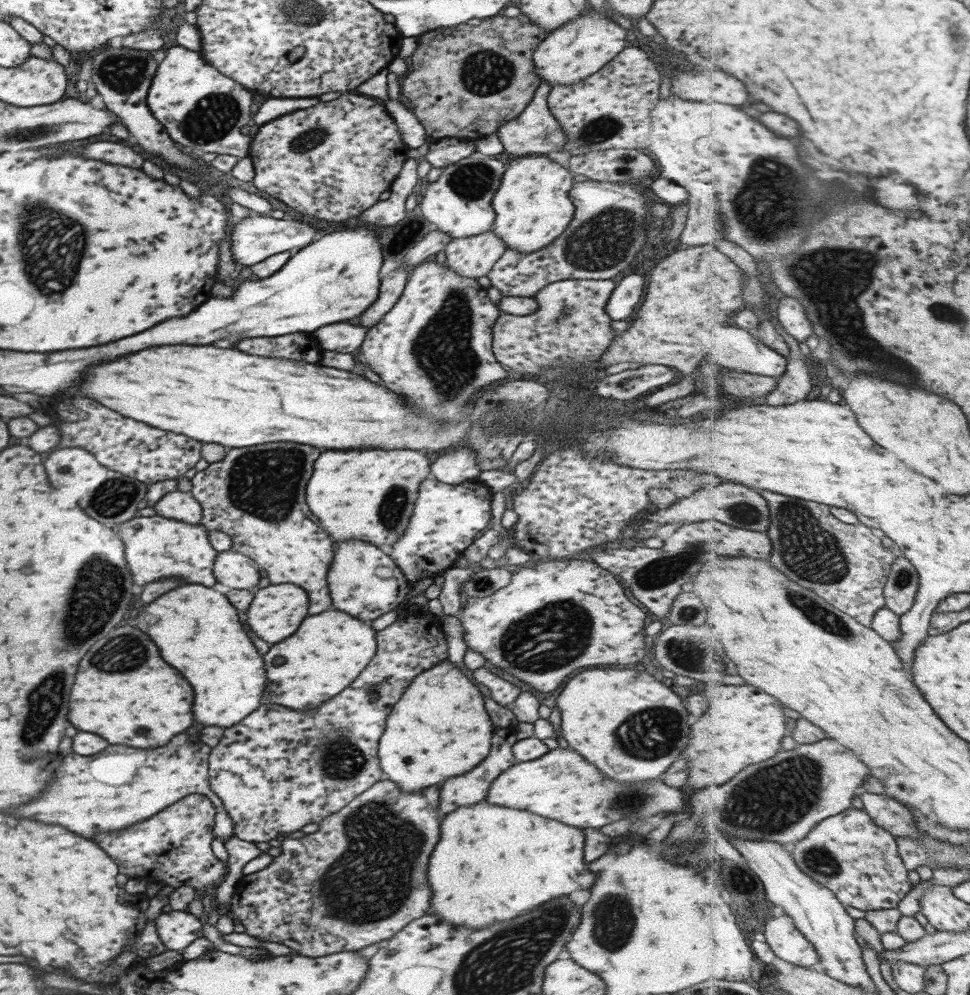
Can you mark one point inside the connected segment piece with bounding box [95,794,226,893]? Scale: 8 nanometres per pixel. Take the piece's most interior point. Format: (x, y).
(172, 847)

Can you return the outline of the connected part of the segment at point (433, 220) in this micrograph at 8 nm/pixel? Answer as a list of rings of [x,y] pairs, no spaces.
[[[475,151],[455,164],[443,167],[439,178],[429,182],[423,192],[419,202],[421,214],[432,227],[450,239],[469,238],[492,231],[495,214],[491,202],[499,189],[503,170],[505,167],[499,160]]]

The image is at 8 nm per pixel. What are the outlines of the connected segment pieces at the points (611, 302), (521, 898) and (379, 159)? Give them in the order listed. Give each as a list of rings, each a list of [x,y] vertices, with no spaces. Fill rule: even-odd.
[[[639,274],[625,276],[611,291],[605,305],[605,314],[611,320],[625,320],[627,316],[631,316],[635,304],[641,298],[641,292],[643,292],[641,276]]]
[[[479,802],[445,814],[440,818],[438,827],[439,840],[427,864],[427,884],[431,892],[429,914],[435,914],[447,924],[477,930],[487,928],[495,922],[505,922],[521,912],[533,910],[557,896],[587,890],[595,882],[595,875],[583,860],[582,829],[561,824],[557,820],[549,820],[529,811],[519,812]]]
[[[355,92],[342,94],[327,102],[321,102],[319,100],[309,108],[299,109],[274,118],[259,126],[257,132],[251,138],[248,157],[253,163],[254,177],[250,181],[258,191],[261,190],[261,192],[269,194],[274,199],[281,200],[283,204],[300,212],[302,215],[311,216],[327,222],[342,222],[348,218],[357,217],[367,208],[373,206],[373,204],[380,202],[379,195],[382,192],[388,192],[390,190],[391,182],[395,180],[403,162],[407,159],[407,151],[410,148],[401,140],[401,133],[399,133],[397,125],[393,122],[394,120],[389,116],[383,104],[378,104],[377,100],[373,100],[373,97],[366,97]]]

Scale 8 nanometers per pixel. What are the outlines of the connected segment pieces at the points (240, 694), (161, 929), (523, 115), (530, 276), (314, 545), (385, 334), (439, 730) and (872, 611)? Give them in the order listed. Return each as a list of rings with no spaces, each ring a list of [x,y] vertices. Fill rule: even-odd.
[[[179,586],[159,596],[137,616],[137,628],[159,648],[161,658],[173,666],[195,692],[191,714],[203,726],[227,729],[251,714],[265,688],[263,660],[239,624],[235,608],[223,594],[201,586]]]
[[[187,910],[162,911],[155,918],[155,928],[166,950],[181,952],[195,938],[202,936],[201,919]]]
[[[541,80],[537,84],[537,88],[535,88],[535,92],[529,103],[527,103],[527,106],[514,119],[503,121],[497,127],[497,131],[494,133],[497,134],[497,138],[499,138],[505,154],[508,154],[510,157],[517,157],[547,154],[554,150],[563,150],[565,132],[559,126],[554,116],[551,116],[545,101],[545,96],[550,87],[547,82]]]
[[[633,180],[574,182],[568,193],[575,211],[563,233],[542,250],[519,255],[505,249],[486,276],[501,296],[533,297],[543,286],[558,280],[607,280],[631,264],[645,240],[645,198],[633,190]]]
[[[291,442],[230,448],[221,460],[208,463],[205,470],[190,479],[191,496],[201,505],[199,524],[229,535],[231,550],[249,557],[265,570],[269,584],[291,582],[305,588],[309,616],[331,606],[325,574],[333,558],[333,542],[303,510],[307,508],[303,498],[305,482],[317,456],[317,448]]]
[[[434,259],[410,268],[403,292],[393,304],[387,316],[366,330],[365,340],[359,346],[357,360],[367,364],[381,382],[393,392],[407,396],[407,400],[427,410],[433,418],[455,424],[463,410],[463,404],[483,386],[491,386],[511,377],[509,371],[495,360],[491,352],[492,327],[499,316],[498,308],[489,301],[486,289],[475,278],[465,278],[451,271],[445,264],[440,266]]]
[[[448,659],[419,673],[410,684],[385,719],[377,749],[377,758],[384,777],[391,780],[401,792],[417,792],[429,786],[439,786],[447,778],[461,776],[475,768],[475,764],[479,764],[489,754],[489,740],[493,730],[493,725],[489,724],[489,718],[483,710],[482,695],[478,688]]]
[[[767,490],[761,493],[770,505],[772,516],[767,530],[774,544],[771,564],[799,586],[819,592],[827,602],[871,627],[878,610],[886,606],[887,579],[894,562],[903,555],[901,549],[895,543],[892,547],[883,546],[881,533],[870,526],[839,520],[827,504]]]

